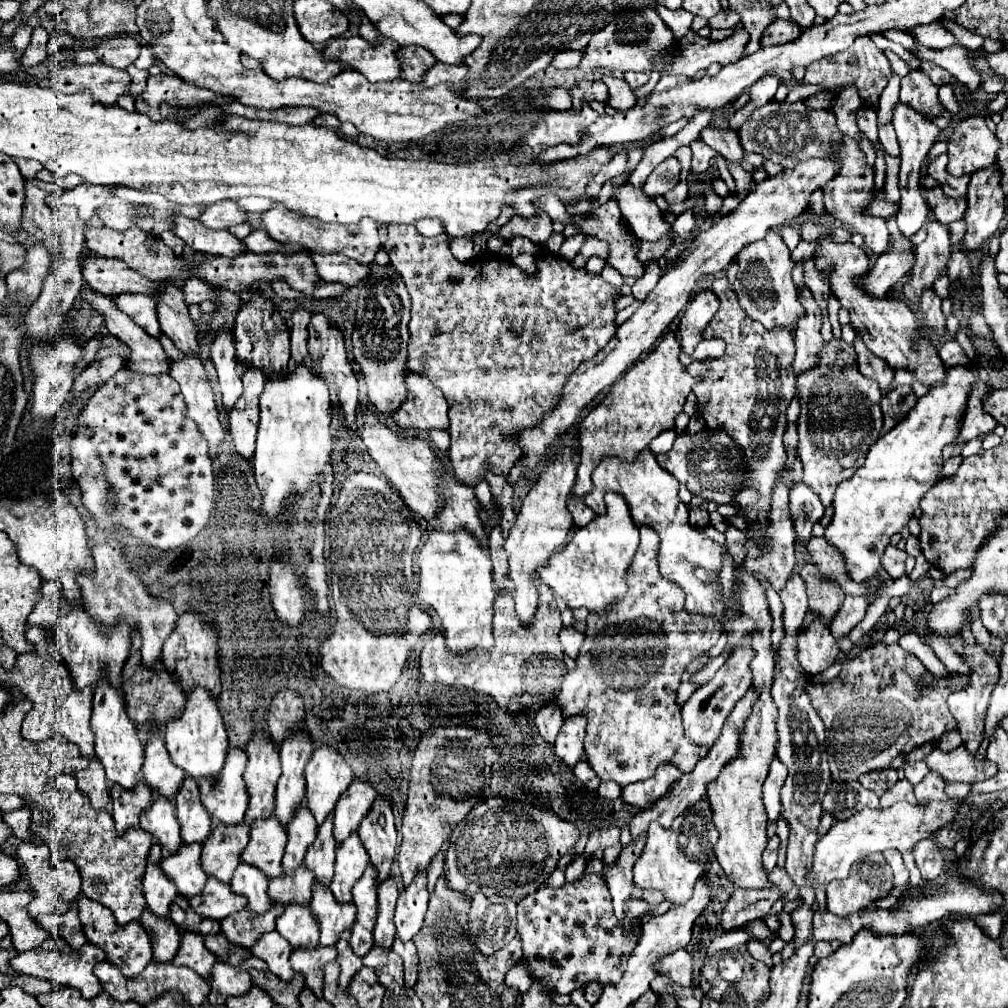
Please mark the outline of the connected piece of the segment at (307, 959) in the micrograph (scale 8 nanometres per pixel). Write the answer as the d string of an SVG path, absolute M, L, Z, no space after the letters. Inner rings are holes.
M320 945L316 949L294 949L290 963L292 963L294 971L304 975L306 985L314 991L314 995L322 997L324 965L334 959L336 959L336 949Z

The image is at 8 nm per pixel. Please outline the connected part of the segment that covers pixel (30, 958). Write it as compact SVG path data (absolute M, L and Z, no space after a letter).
M48 937L44 941L44 945L24 951L24 953L18 953L18 957L14 957L10 963L12 963L12 969L22 975L40 977L40 979L48 979L58 985L80 989L86 999L92 999L102 991L102 985L100 985L98 977L92 973L92 969L96 963L100 963L104 959L106 959L106 955L102 953L102 949L98 949L98 945L86 943L86 945L82 945L82 949L74 951L66 945L66 941L62 941L62 937Z

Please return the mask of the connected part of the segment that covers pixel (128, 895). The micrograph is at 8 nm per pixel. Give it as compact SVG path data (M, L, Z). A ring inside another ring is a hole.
M82 797L80 805L64 805L54 813L50 825L32 823L32 833L42 837L52 853L62 853L74 861L82 875L82 893L94 901L108 907L118 925L136 921L146 909L146 899L142 897L142 873L146 869L148 851L154 843L150 833L140 827L128 829L126 835L118 835L114 821L108 811L96 811L88 797Z

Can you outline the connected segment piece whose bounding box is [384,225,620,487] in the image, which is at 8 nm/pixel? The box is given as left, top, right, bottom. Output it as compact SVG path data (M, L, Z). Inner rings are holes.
M390 225L388 227L388 241L384 243L386 253L390 255L390 263L398 269L398 273L402 275L408 293L410 293L411 310L410 310L410 343L408 343L408 369L420 375L426 375L434 387L438 387L446 401L448 401L448 417L450 417L450 427L448 433L452 437L452 445L448 449L448 459L452 465L454 475L468 487L474 487L480 479L484 479L484 469L486 465L490 465L490 471L496 475L506 475L510 473L510 469L518 463L518 459L522 457L522 449L520 447L512 447L518 441L520 431L524 429L532 429L534 425L538 425L542 421L542 417L546 417L546 413L550 413L554 409L554 405L558 405L560 401L560 393L566 385L566 381L570 379L570 373L574 373L574 369L578 369L578 365L582 361L588 361L590 357L594 357L608 341L610 337L614 337L616 333L616 299L620 297L620 293L606 283L600 275L596 273L588 273L586 269L574 269L566 259L562 259L560 255L552 255L548 251L538 251L536 253L536 273L534 275L526 275L520 267L516 267L510 259L498 257L498 255L480 255L478 259L460 263L458 259L454 259L454 255L450 253L450 245L448 245L448 237L446 235L438 235L432 239L422 237L414 225ZM406 241L416 241L412 243L412 247L408 249Z

